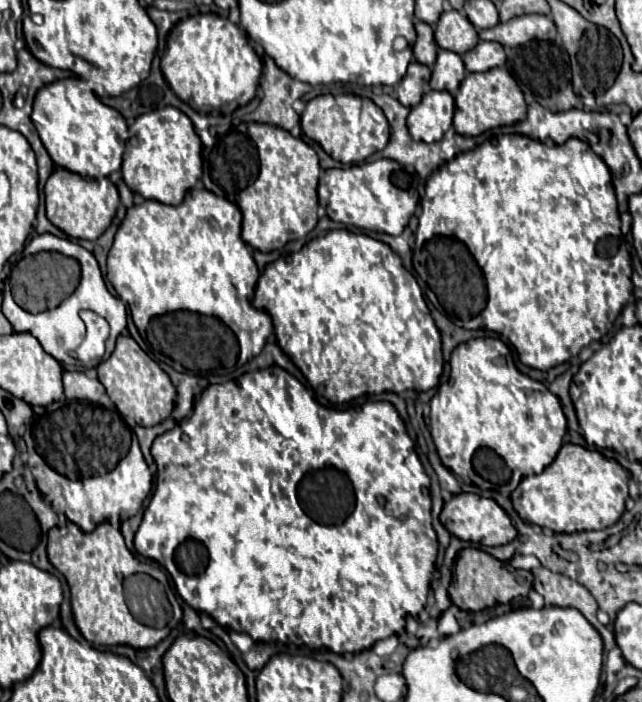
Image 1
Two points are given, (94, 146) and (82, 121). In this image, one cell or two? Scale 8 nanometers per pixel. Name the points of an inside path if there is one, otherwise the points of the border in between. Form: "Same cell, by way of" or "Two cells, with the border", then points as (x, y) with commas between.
Same cell, by way of (85, 135)

